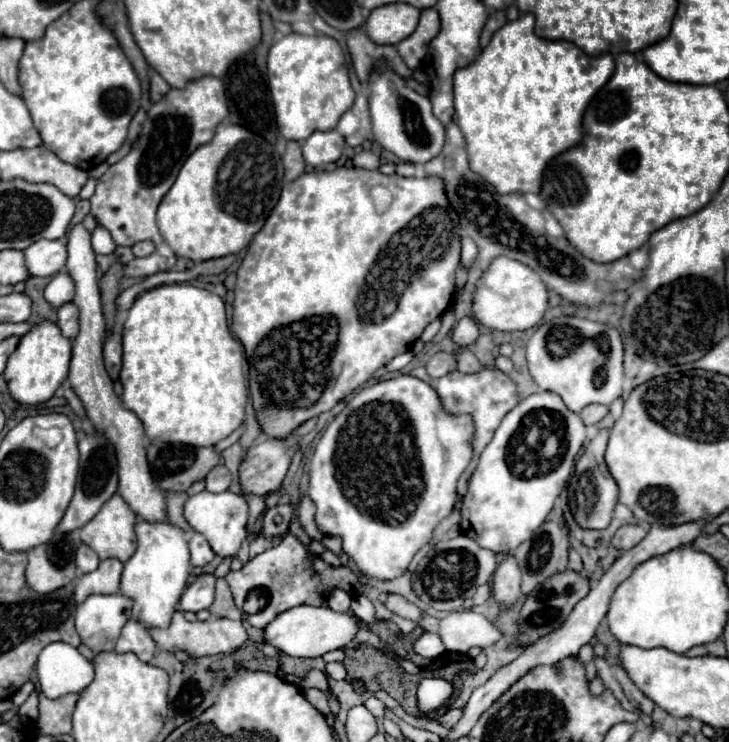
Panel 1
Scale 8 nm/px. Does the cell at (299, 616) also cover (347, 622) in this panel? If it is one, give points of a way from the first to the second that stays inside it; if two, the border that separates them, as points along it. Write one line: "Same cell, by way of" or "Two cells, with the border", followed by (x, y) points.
Same cell, by way of (323, 623)

